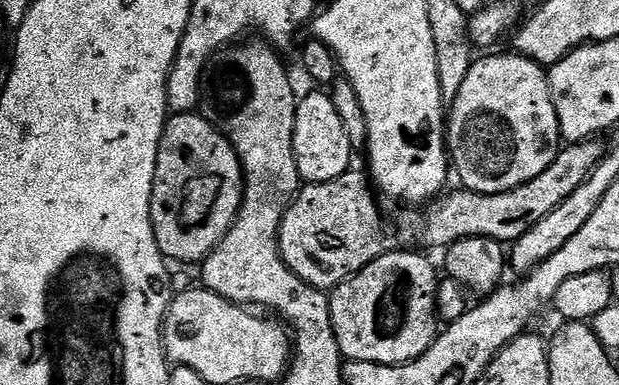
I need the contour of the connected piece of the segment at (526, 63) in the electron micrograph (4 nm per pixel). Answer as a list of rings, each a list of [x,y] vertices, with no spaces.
[[[516,52],[497,54],[494,58],[481,56],[467,72],[467,78],[459,88],[459,96],[447,110],[447,149],[452,169],[461,177],[460,185],[480,194],[498,194],[519,184],[527,184],[553,163],[557,151],[562,149],[563,139],[559,128],[559,116],[555,116],[555,104],[549,91],[549,75],[546,67]]]

